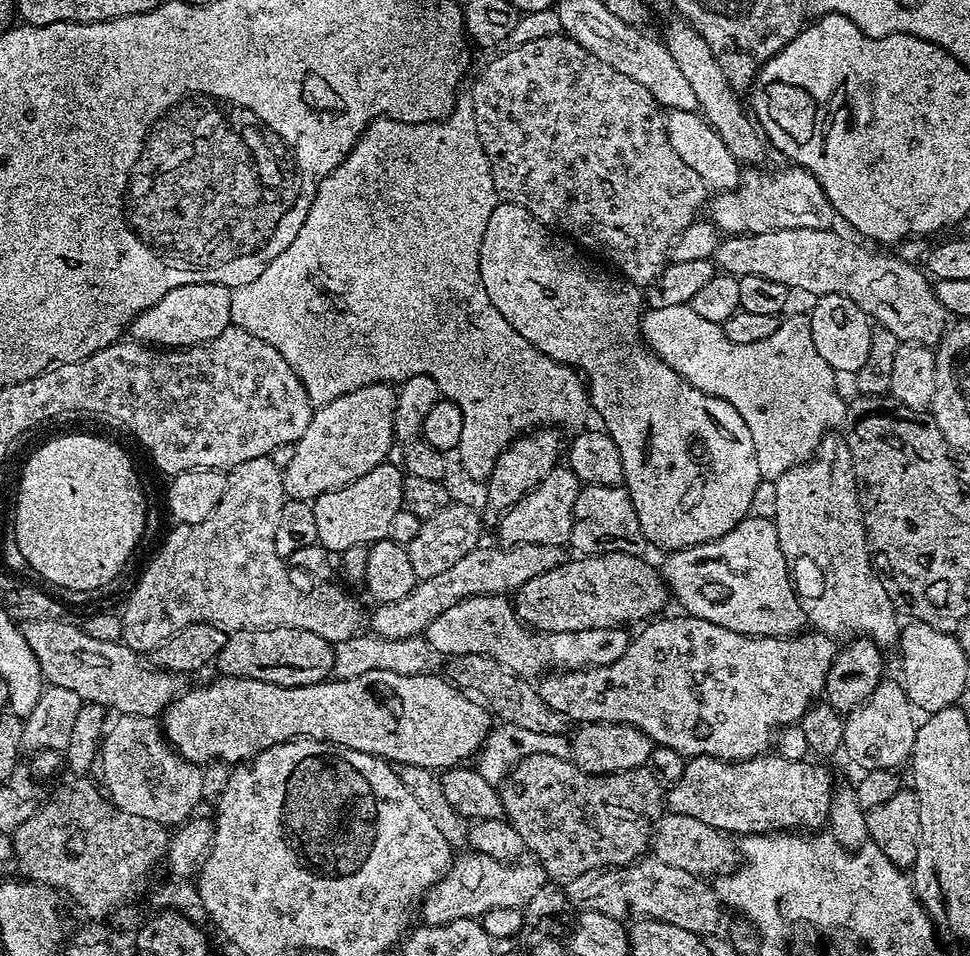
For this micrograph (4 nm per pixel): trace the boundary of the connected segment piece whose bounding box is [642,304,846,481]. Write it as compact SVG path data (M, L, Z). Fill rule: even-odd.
M683 304L682 306L658 306L657 308L648 308L642 316L642 340L647 344L656 355L660 356L666 362L666 366L670 366L676 373L686 382L690 382L690 386L694 386L698 390L702 390L706 394L710 394L716 398L722 398L726 402L730 402L730 406L734 406L734 410L738 410L738 414L742 414L742 422L746 422L746 426L750 429L750 438L754 438L754 458L758 458L758 470L761 477L765 480L775 481L776 477L781 476L786 470L793 468L796 464L808 459L815 452L820 439L836 423L846 416L846 400L840 397L840 392L836 389L837 373L833 372L831 366L826 362L826 358L822 358L822 354L818 354L818 350L814 346L814 338L810 330L810 319L804 316L788 316L785 315L781 319L778 330L774 330L774 334L770 334L770 338L762 338L762 342L746 342L739 344L738 342L730 342L730 338L726 338L723 327L709 322L708 319L702 318L692 309L691 304Z

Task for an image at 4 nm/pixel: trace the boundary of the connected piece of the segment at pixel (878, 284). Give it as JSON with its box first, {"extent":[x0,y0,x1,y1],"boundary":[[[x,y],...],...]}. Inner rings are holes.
{"extent":[714,228,950,346],"boundary":[[[774,228],[770,232],[728,234],[716,247],[714,263],[717,269],[723,270],[729,276],[739,278],[758,274],[762,278],[771,278],[773,282],[782,282],[790,290],[796,291],[797,288],[800,292],[809,292],[812,298],[842,294],[842,298],[850,298],[850,302],[861,308],[879,327],[890,330],[890,334],[894,334],[898,341],[929,346],[939,344],[949,323],[950,313],[942,306],[942,302],[938,302],[933,281],[915,263],[902,260],[896,254],[887,256],[884,253],[887,251],[877,250],[851,235],[843,236],[836,231],[832,228]]]}

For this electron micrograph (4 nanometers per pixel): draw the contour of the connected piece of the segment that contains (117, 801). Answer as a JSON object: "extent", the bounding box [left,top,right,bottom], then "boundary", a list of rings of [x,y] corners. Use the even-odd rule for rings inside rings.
{"extent":[98,715,204,826],"boundary":[[[117,715],[104,733],[98,757],[98,772],[104,775],[103,787],[107,799],[126,814],[138,814],[138,818],[150,818],[165,826],[180,826],[197,811],[200,799],[204,796],[204,776],[201,765],[185,760],[167,740],[161,725],[150,716]]]}

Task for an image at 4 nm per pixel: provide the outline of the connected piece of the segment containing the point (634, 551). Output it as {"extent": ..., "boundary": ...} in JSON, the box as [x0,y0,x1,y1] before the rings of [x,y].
{"extent":[570,485,646,556],"boundary":[[[583,485],[578,494],[578,502],[574,502],[574,522],[570,530],[571,547],[577,548],[580,556],[597,556],[607,552],[621,552],[631,556],[639,556],[646,548],[642,534],[642,526],[638,522],[638,510],[634,510],[634,502],[627,488],[614,486]]]}

